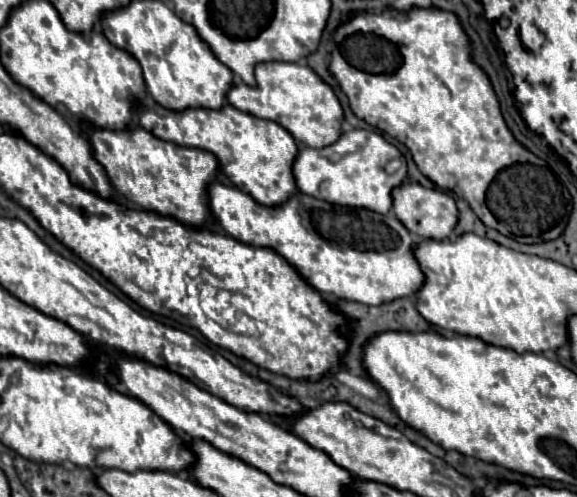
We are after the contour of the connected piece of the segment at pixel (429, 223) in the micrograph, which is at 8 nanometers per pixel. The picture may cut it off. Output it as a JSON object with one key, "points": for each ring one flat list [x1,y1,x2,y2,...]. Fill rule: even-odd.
{"points":[[404,183,400,187,394,189,392,193,394,197,394,213,396,217,404,223,404,227,418,235,418,237,424,237,424,239,434,239,434,241,442,241,442,239,448,239,450,233,454,231,456,223,458,223,458,209,456,209,456,201,440,191,440,189,428,189,428,187,422,187,420,183]]}

